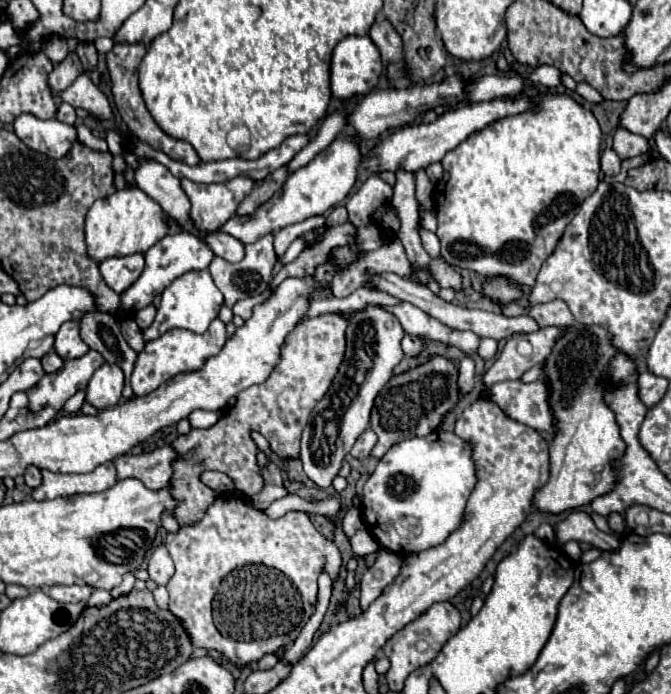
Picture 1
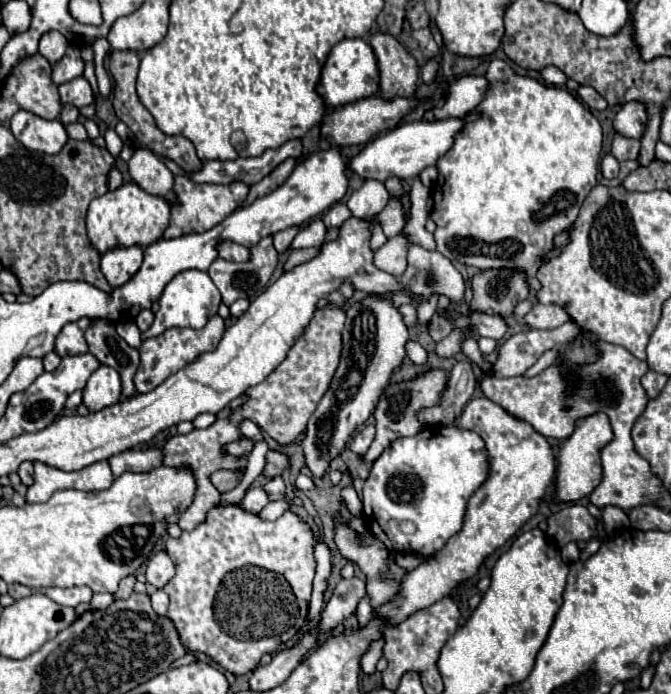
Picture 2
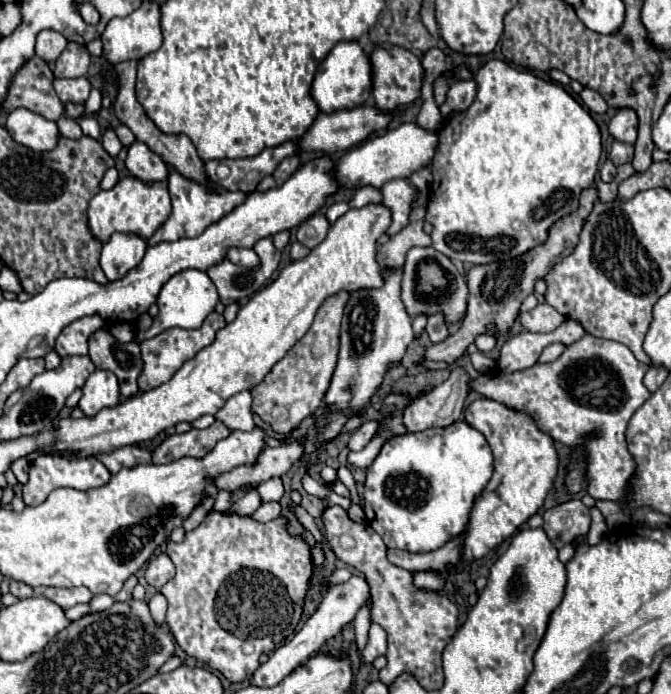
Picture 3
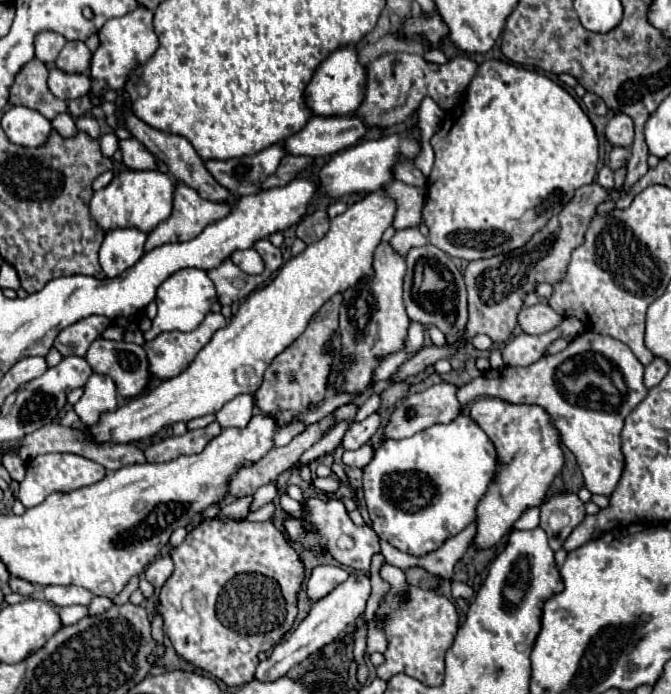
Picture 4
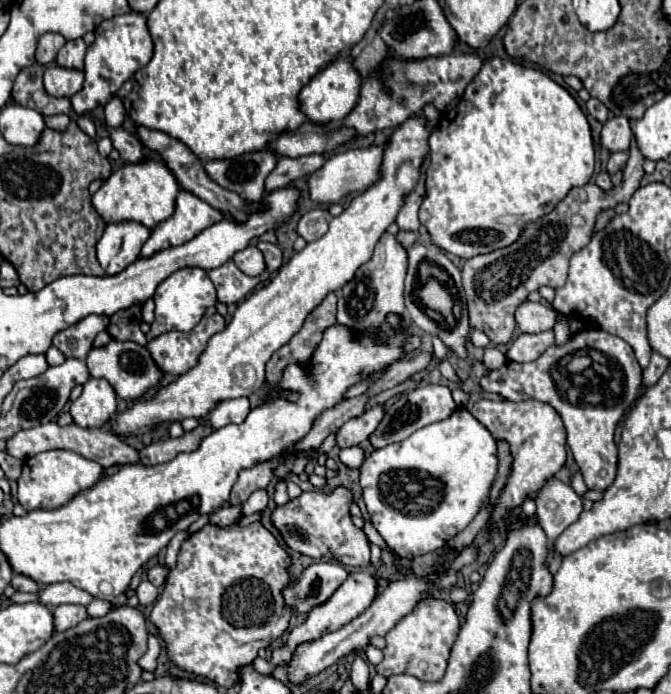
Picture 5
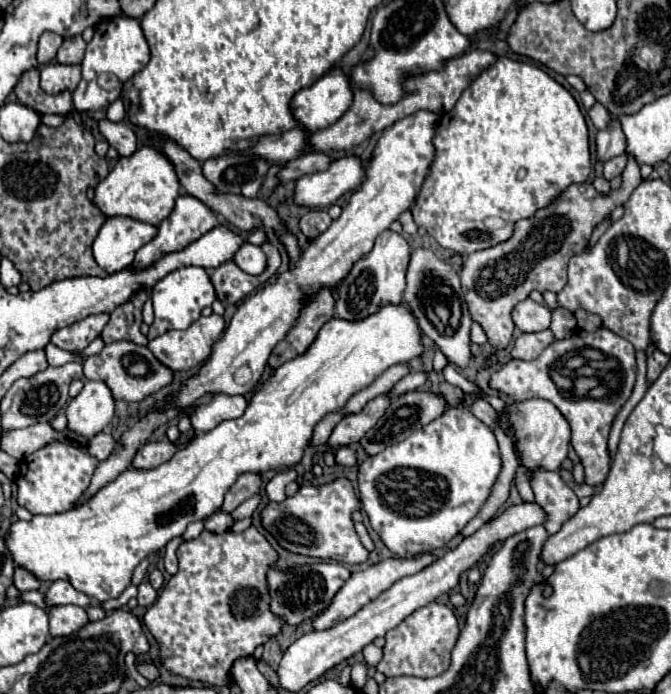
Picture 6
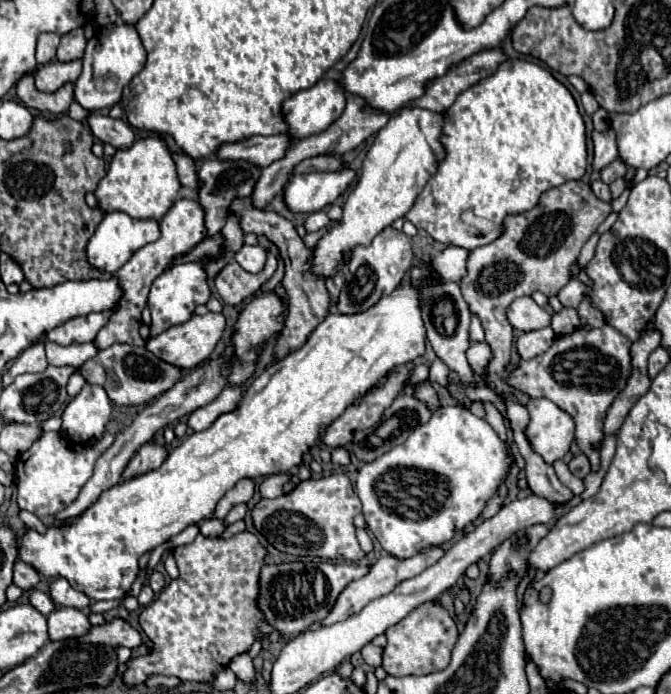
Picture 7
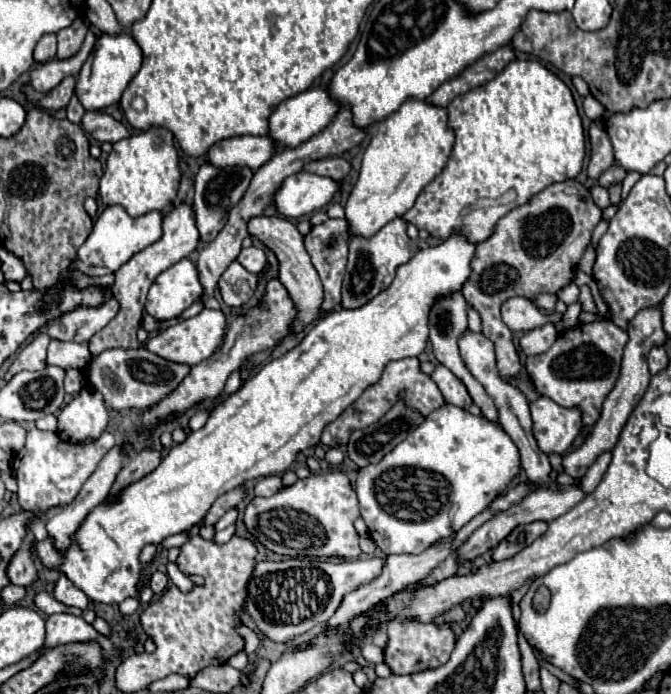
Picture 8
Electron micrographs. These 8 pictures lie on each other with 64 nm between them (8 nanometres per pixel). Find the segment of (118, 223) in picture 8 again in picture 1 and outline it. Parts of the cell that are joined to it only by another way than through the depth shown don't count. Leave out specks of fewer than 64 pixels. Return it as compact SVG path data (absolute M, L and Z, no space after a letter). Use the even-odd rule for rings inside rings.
M132 254L126 258L108 258L106 262L100 264L100 274L116 294L122 294L140 278L142 268L144 268L144 256Z

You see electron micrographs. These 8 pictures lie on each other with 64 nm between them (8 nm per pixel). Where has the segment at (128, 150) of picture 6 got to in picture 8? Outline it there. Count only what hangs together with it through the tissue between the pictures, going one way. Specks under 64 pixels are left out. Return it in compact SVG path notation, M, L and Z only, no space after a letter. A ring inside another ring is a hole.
M86 112L82 118L82 126L98 142L116 144L124 138L130 138L128 128L104 112Z

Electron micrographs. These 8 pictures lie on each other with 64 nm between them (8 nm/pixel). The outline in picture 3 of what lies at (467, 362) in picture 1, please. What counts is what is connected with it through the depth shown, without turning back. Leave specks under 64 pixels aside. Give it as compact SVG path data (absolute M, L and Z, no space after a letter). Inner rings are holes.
M456 366L450 378L430 390L426 396L416 398L404 414L408 432L422 432L434 426L450 426L462 418L464 404L470 394L470 376L466 368Z

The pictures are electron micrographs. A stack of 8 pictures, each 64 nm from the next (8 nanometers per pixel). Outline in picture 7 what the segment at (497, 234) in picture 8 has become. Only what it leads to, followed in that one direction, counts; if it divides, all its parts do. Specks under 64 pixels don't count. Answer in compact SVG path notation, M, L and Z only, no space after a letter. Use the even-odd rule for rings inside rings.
M582 180L566 182L558 188L542 194L540 204L520 216L506 218L506 234L494 240L490 246L472 250L466 264L466 276L462 278L462 296L470 306L470 312L480 318L488 336L496 360L494 372L502 372L510 360L512 348L512 324L506 318L506 310L520 296L530 296L540 290L546 296L558 294L570 280L570 264L578 260L578 254L586 240L612 212L612 202L596 198L590 184Z

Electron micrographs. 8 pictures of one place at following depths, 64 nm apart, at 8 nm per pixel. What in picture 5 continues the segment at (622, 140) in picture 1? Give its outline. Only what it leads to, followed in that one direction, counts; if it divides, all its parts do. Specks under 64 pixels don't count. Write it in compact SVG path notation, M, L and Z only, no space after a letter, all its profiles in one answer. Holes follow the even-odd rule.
M612 152L610 160L608 160L608 172L614 174L614 172L622 170L624 164L626 164L626 160L628 160L628 152Z

